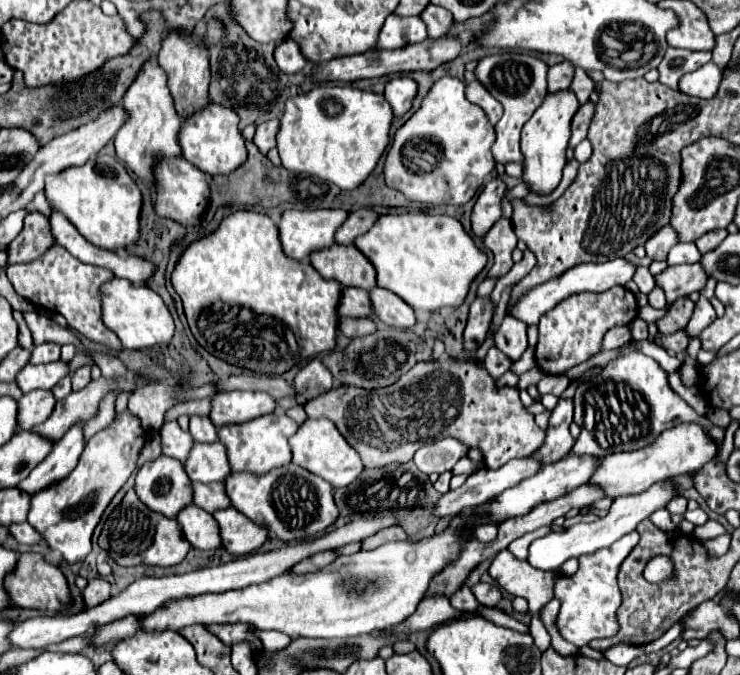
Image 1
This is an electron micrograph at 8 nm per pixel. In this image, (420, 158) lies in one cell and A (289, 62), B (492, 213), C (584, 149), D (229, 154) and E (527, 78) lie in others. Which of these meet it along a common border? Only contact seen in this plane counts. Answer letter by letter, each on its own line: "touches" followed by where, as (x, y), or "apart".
A: apart
B: touches (484, 184)
C: apart
D: apart
E: touches (492, 144)

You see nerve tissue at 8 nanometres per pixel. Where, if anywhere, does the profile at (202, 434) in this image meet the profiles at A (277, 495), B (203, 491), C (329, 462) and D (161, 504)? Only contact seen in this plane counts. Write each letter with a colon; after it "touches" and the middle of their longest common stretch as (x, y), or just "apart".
A: apart
B: apart
C: apart
D: apart

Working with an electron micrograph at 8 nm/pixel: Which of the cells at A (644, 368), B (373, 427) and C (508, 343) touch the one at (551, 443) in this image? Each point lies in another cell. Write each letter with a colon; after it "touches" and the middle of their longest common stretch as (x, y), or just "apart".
A: touches (572, 410)
B: touches (541, 445)
C: apart

